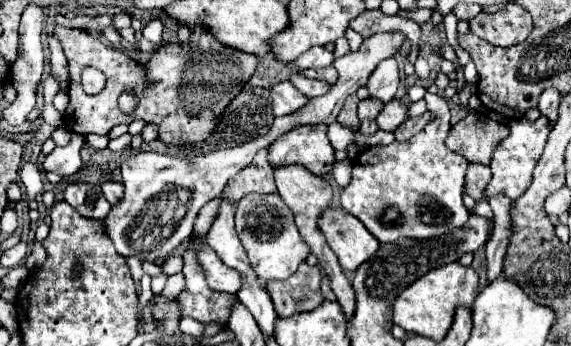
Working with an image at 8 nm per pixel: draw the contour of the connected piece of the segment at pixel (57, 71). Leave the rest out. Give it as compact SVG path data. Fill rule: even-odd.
M50 35L50 65L52 65L52 75L58 77L62 89L68 89L68 63L64 57L64 51L60 49L60 41L56 41L54 35Z

